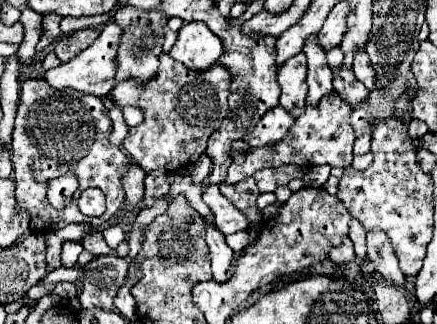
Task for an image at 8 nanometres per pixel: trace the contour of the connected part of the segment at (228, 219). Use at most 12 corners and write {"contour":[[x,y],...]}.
{"contour":[[216,184],[202,190],[222,234],[246,230],[246,216],[228,202]]}

